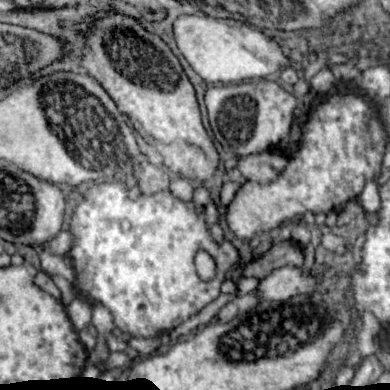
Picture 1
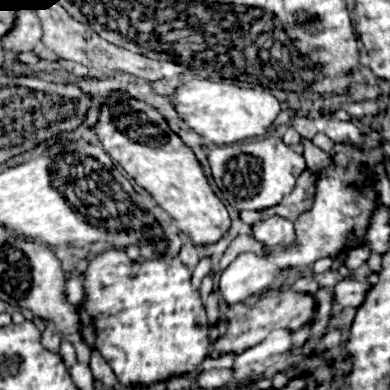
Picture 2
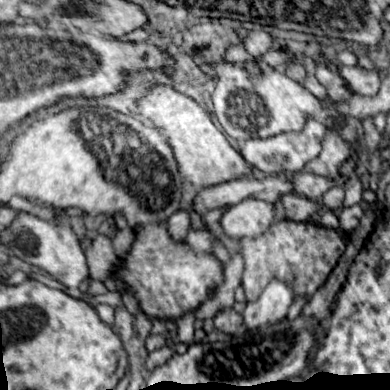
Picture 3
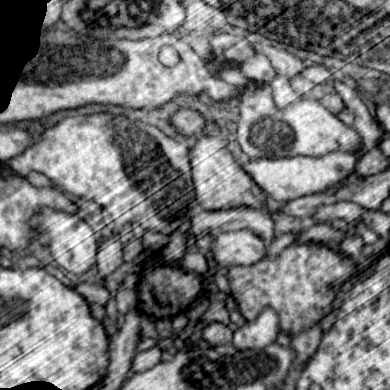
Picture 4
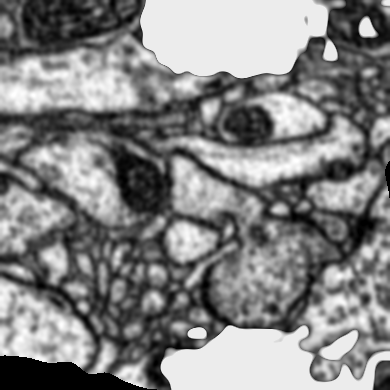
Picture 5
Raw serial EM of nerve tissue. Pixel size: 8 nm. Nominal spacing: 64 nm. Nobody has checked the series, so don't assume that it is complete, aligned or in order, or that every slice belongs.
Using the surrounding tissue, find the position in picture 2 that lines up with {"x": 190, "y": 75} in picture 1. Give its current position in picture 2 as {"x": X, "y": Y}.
{"x": 185, "y": 133}

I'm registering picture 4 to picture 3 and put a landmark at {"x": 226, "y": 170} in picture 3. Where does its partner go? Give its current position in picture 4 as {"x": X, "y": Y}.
{"x": 234, "y": 192}

